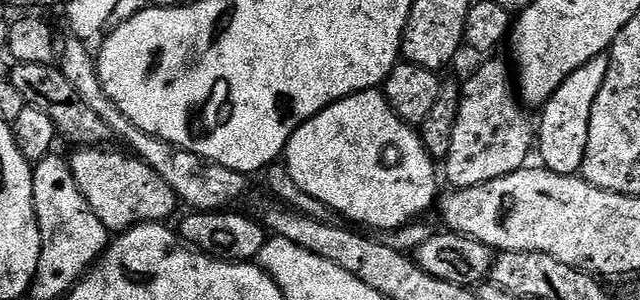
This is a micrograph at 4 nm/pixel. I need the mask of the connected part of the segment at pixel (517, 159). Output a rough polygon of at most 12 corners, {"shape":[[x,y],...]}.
{"shape":[[509,63],[462,82],[443,177],[452,188],[523,170],[534,118]]}

